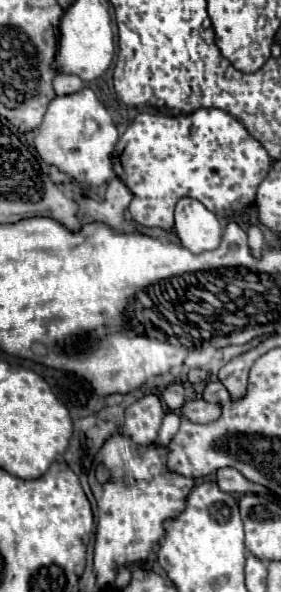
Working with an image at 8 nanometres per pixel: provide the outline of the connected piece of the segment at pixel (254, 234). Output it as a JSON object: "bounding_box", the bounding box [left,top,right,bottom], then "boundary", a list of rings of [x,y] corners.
{"bounding_box":[247,225,265,255],"boundary":[[[247,225],[247,233],[249,233],[249,247],[253,251],[253,255],[259,255],[265,247],[265,241],[263,241],[263,233],[259,231],[257,225]]]}

